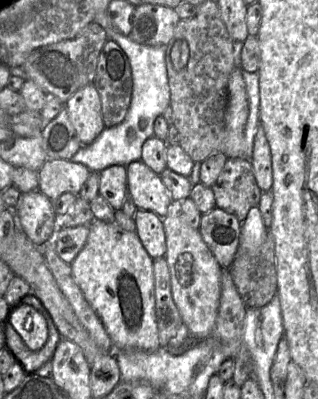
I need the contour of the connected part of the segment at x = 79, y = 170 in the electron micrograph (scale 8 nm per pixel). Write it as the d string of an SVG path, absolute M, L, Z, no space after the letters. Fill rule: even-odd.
M47 159L37 172L38 190L55 200L65 192L78 196L92 171L72 160Z

